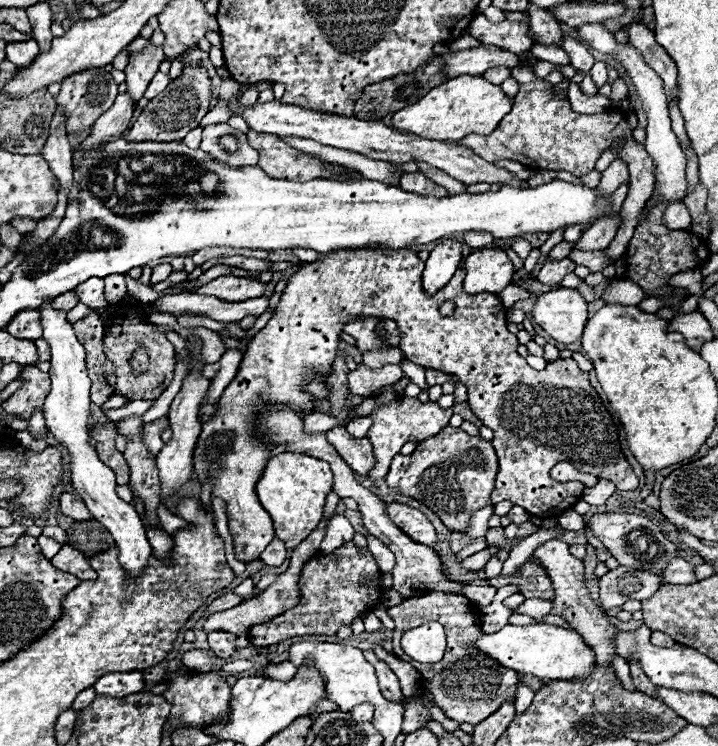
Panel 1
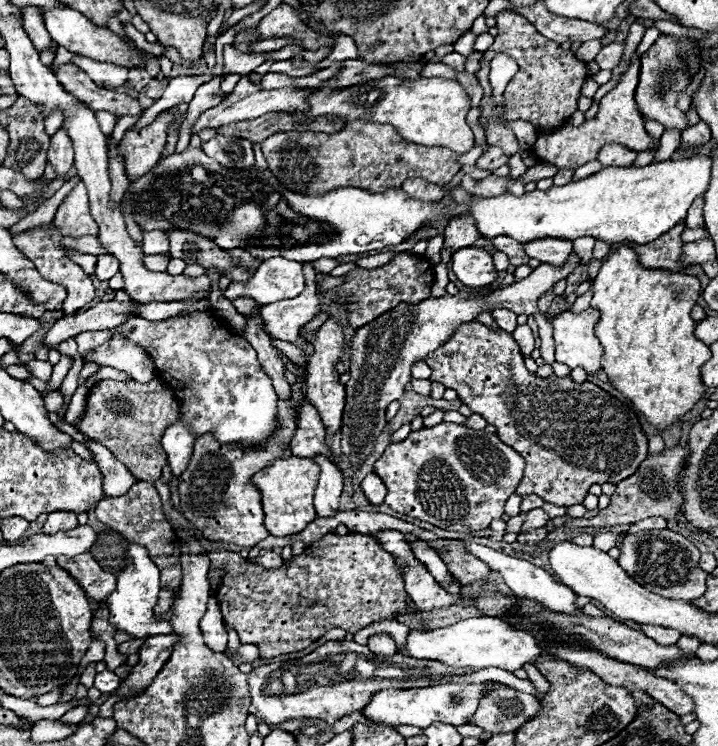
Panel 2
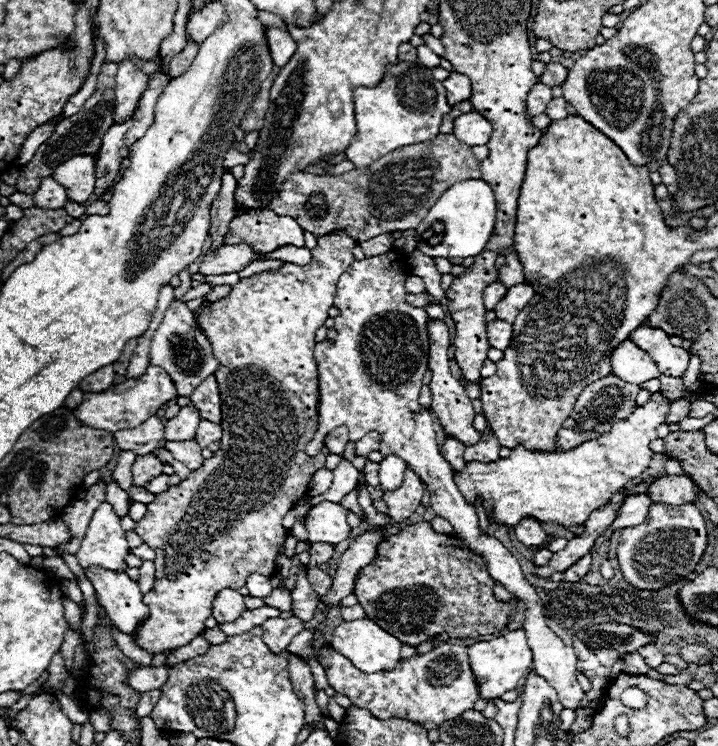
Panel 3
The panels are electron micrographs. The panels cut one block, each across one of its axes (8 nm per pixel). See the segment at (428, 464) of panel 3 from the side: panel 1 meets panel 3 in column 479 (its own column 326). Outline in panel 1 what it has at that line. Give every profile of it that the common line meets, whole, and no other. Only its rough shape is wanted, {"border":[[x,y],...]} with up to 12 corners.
{"border":[[342,514],[326,524],[320,552],[350,542],[354,528]]}

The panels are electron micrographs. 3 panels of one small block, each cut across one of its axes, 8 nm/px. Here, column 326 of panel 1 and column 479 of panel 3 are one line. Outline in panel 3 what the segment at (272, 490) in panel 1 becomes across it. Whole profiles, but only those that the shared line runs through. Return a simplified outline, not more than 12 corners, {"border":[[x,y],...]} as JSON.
{"border":[[660,392],[568,452],[454,474],[498,524],[576,526],[650,462]]}

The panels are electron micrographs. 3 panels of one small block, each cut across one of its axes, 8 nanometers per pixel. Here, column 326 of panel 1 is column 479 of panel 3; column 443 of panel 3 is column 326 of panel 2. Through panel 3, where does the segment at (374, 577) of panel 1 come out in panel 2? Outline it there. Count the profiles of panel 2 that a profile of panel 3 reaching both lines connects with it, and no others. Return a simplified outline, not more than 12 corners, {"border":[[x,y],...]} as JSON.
{"border":[[326,534],[272,572],[238,552],[214,598],[262,658],[408,608],[370,534]]}

